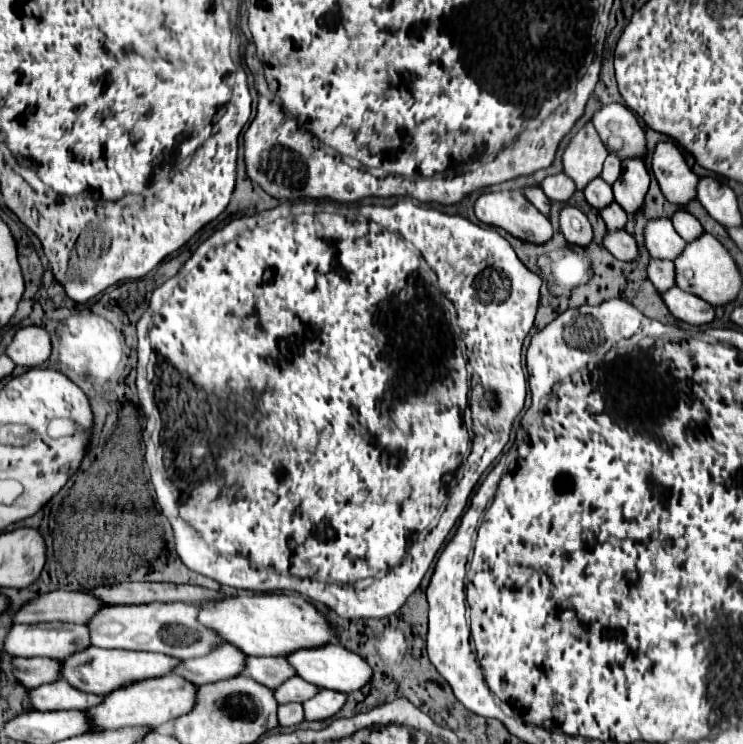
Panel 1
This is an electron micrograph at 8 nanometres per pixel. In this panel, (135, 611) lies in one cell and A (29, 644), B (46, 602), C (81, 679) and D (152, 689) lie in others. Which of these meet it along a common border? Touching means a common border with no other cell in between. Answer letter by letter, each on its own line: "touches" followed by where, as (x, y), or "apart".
A: touches (89, 634)
B: touches (95, 613)
C: touches (137, 650)
D: apart

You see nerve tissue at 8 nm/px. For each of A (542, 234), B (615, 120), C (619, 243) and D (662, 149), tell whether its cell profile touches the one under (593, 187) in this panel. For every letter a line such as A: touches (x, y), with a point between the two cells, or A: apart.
A: apart
B: apart
C: apart
D: apart

